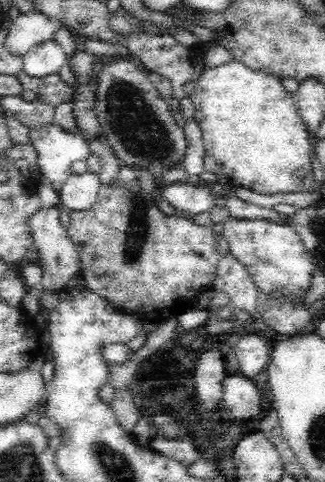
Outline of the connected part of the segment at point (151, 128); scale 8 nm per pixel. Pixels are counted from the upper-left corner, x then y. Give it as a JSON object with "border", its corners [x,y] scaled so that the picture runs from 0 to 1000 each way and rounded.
{"border":[[[326,124],[295,174],[295,237],[314,278],[351,324],[400,349],[443,349],[498,382],[523,349],[560,344],[572,320],[572,278],[535,253],[517,212],[431,137],[394,124]]]}

